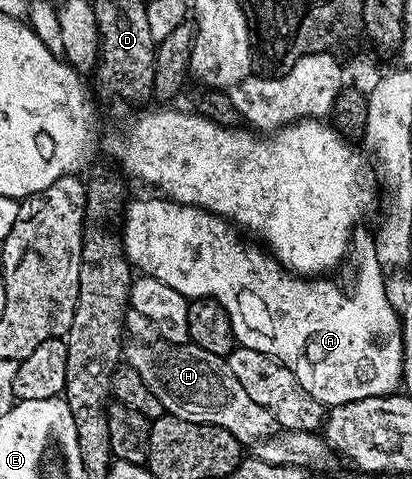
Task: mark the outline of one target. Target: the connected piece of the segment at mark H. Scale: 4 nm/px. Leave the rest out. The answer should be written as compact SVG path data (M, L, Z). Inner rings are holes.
M132 341L129 344L129 347L128 344L126 347L127 366L132 367L138 373L138 377L142 377L142 381L154 393L154 397L158 397L162 401L167 414L182 417L182 421L218 425L222 429L234 433L234 437L241 445L248 445L248 443L252 445L257 441L273 438L277 426L270 409L262 409L262 405L258 405L258 401L252 400L250 393L246 393L246 389L242 389L238 377L234 377L234 373L230 373L225 356L206 353L206 349L196 346L191 341L187 343L165 343L163 341L137 343Z

